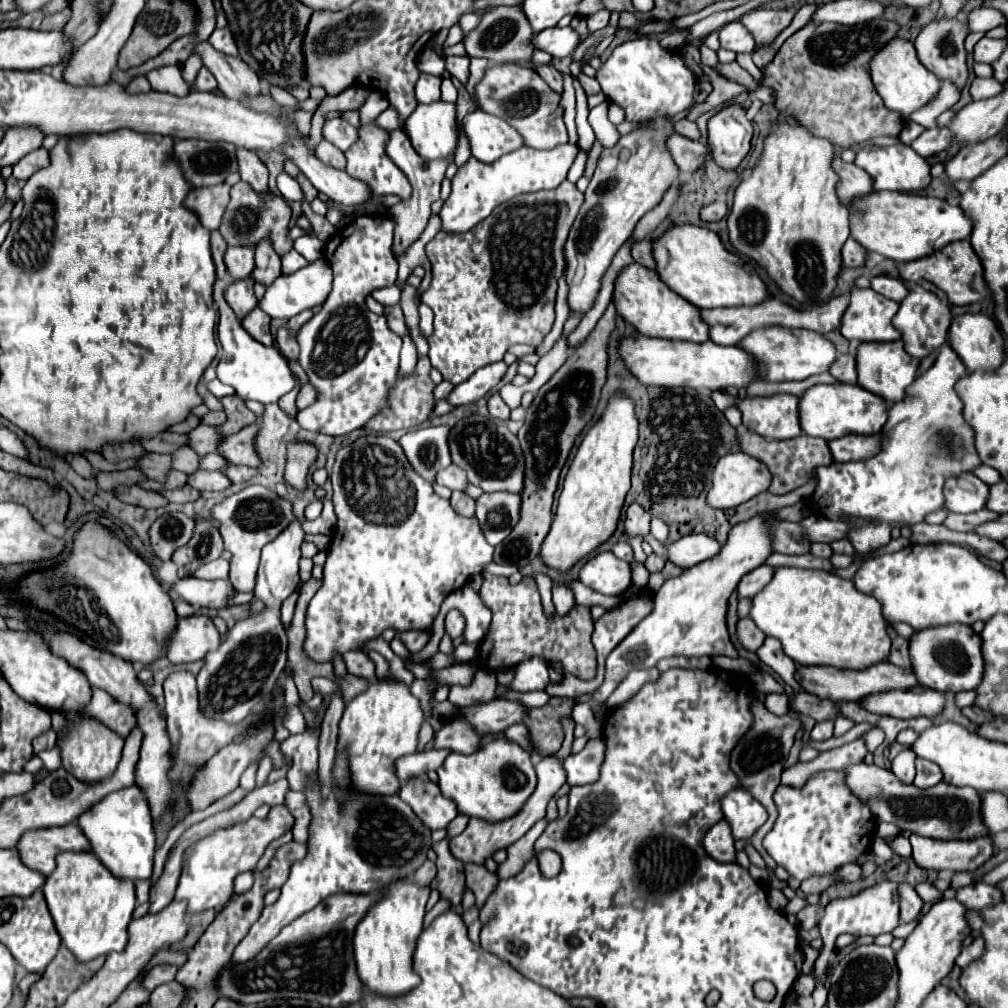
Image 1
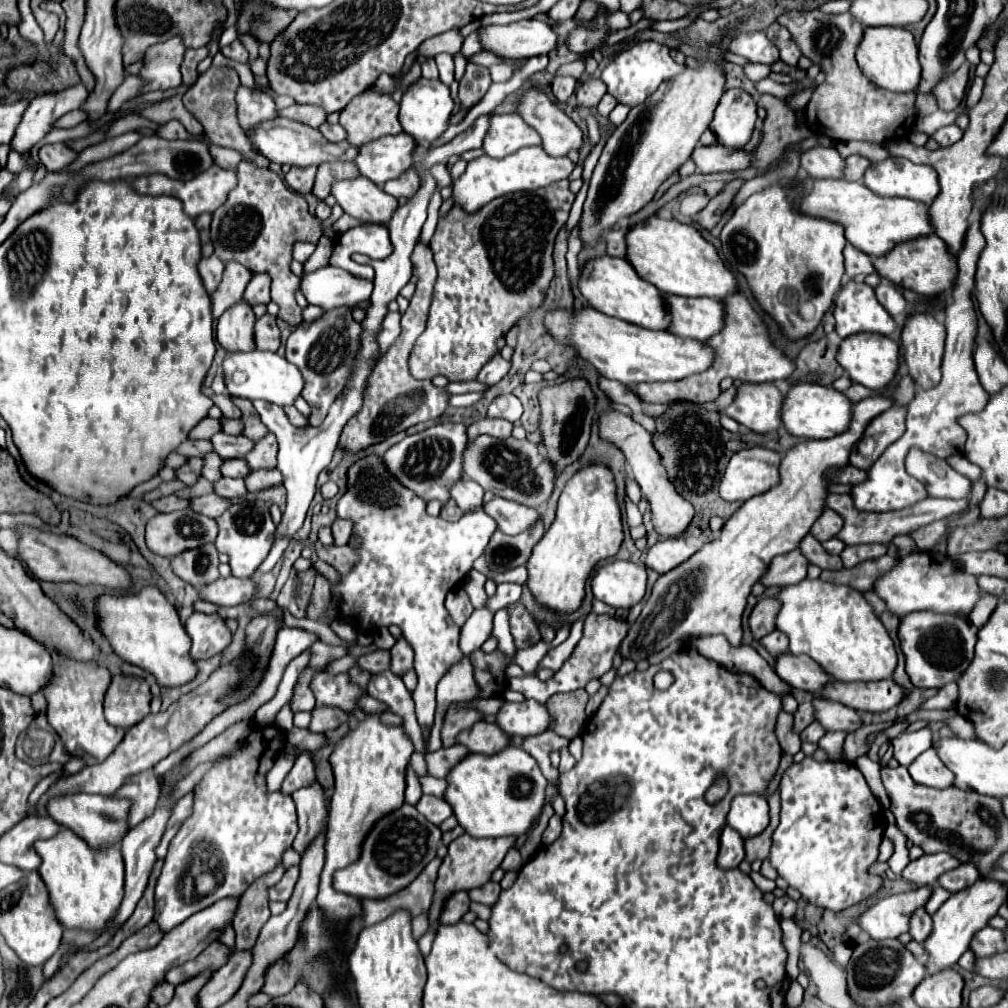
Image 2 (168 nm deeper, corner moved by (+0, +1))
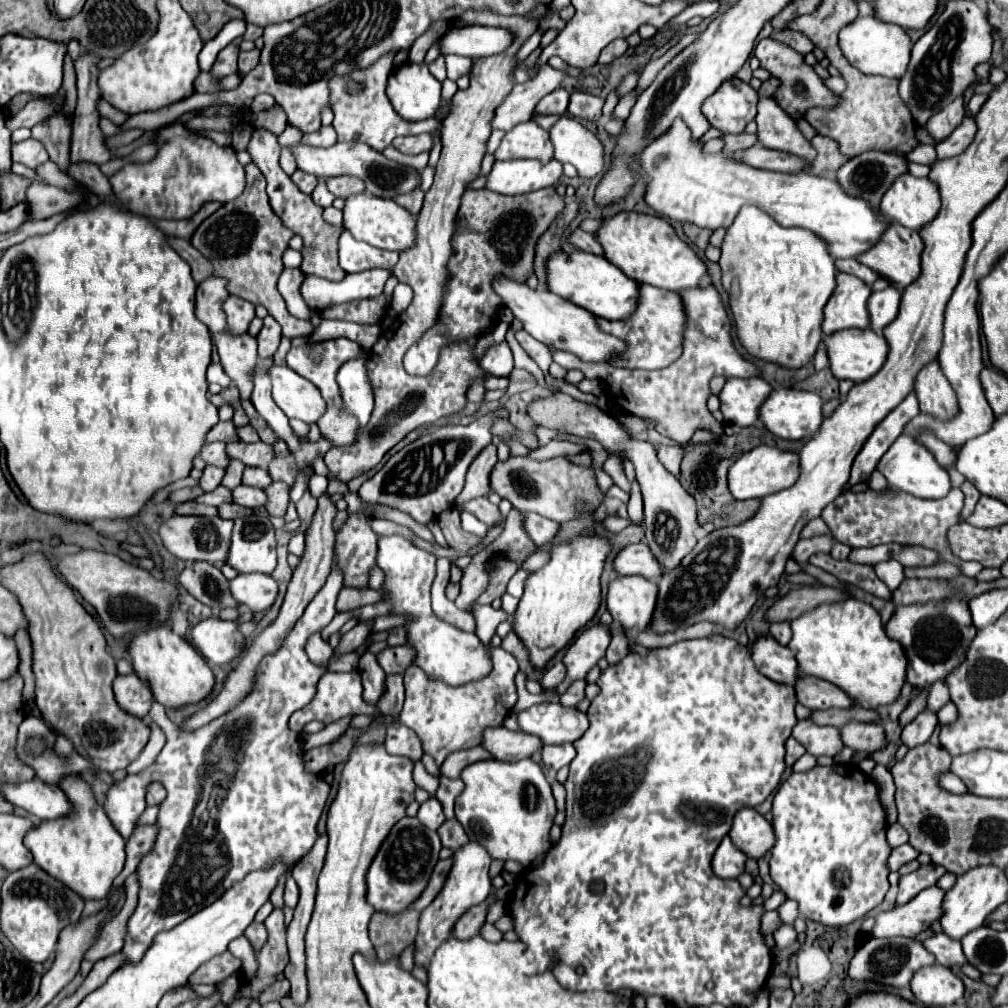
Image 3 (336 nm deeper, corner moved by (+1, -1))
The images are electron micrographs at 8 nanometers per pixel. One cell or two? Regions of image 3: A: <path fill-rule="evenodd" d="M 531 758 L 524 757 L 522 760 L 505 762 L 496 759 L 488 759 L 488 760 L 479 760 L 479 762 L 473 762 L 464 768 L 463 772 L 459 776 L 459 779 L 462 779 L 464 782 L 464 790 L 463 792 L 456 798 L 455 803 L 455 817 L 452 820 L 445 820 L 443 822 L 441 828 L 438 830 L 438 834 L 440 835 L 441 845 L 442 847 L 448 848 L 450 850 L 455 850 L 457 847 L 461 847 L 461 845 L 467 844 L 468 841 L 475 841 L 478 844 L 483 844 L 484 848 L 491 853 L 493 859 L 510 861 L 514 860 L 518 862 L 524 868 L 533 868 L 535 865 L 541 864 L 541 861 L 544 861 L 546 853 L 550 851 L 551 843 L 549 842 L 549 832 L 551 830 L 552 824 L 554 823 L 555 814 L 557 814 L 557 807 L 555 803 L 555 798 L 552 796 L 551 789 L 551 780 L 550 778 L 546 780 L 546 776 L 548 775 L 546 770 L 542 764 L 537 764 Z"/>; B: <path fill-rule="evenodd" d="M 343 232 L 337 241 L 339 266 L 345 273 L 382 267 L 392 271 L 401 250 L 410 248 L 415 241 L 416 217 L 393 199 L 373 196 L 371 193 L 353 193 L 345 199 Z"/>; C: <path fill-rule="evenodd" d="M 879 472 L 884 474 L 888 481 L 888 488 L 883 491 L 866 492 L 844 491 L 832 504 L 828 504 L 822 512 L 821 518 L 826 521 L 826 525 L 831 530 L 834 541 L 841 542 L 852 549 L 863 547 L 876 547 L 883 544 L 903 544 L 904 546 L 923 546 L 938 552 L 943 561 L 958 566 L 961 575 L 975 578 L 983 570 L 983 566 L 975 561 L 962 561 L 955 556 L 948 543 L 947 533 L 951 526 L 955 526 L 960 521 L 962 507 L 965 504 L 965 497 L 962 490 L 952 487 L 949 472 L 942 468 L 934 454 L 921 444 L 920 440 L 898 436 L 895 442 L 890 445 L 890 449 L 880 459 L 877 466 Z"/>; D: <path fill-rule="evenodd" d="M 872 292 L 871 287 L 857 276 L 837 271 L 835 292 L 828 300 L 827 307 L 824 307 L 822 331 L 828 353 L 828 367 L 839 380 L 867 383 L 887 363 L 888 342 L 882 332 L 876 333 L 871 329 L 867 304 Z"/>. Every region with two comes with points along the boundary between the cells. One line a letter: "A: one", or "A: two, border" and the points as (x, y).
A: two, border (455, 817), (463, 829), (469, 840)
B: two, border (343, 229), (347, 229), (357, 239), (377, 247), (395, 250), (398, 253)
C: two, border (953, 487), (943, 497), (938, 498), (918, 497), (906, 491), (888, 488)
D: two, border (870, 329), (867, 327), (847, 328), (824, 336)

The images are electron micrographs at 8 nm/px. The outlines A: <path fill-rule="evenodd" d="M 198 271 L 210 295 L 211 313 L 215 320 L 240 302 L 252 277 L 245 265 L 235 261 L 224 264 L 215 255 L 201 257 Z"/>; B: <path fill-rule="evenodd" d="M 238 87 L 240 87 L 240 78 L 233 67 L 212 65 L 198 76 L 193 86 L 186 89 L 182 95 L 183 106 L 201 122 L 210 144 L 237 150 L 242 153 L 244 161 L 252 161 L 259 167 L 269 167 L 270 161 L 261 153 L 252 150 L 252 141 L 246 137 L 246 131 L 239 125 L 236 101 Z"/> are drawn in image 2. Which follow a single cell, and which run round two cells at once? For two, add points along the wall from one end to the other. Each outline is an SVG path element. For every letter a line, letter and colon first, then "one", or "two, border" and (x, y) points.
A: two, border (224, 264), (221, 279), (210, 295)
B: one

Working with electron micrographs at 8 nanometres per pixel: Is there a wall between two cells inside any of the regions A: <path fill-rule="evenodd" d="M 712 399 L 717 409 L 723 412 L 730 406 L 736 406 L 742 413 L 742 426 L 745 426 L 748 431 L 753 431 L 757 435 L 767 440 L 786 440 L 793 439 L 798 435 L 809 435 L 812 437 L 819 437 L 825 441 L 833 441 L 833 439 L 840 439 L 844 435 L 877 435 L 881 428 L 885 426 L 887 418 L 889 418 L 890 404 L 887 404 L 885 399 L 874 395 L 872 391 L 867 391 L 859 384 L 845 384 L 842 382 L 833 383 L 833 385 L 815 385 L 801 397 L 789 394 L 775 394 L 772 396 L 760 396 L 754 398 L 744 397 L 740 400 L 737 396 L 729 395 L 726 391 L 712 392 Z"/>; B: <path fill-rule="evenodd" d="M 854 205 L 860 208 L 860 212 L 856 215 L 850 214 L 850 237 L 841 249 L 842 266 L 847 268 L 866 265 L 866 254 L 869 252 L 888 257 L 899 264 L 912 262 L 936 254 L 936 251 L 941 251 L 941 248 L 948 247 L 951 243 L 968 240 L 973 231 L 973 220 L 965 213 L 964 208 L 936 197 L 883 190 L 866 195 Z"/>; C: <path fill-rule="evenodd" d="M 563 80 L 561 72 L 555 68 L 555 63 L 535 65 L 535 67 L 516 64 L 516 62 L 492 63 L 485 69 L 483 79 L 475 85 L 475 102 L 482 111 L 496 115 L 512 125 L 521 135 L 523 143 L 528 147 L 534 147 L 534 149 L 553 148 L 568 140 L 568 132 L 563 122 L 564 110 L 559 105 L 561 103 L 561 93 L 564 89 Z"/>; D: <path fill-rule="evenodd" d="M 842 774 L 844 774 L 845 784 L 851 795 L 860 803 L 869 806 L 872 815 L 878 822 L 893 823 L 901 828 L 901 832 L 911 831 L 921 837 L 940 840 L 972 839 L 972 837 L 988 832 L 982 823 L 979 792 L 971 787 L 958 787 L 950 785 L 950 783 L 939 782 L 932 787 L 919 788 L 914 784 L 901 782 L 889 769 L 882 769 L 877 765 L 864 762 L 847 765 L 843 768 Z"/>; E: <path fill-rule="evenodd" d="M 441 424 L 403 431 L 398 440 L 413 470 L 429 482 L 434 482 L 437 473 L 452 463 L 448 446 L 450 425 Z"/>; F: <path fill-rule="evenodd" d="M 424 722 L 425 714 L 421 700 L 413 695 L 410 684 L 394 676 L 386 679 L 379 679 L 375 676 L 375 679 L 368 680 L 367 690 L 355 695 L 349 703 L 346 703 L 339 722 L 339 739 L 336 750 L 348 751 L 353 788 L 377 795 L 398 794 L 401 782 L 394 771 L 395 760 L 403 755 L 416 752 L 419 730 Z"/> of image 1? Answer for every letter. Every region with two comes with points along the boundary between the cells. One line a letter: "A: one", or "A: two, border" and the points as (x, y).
A: two, border (800, 397), (798, 401), (798, 418), (802, 433)
B: two, border (850, 236), (859, 243), (868, 252)
C: two, border (530, 67), (554, 90), (560, 93)
D: one
E: one
F: one

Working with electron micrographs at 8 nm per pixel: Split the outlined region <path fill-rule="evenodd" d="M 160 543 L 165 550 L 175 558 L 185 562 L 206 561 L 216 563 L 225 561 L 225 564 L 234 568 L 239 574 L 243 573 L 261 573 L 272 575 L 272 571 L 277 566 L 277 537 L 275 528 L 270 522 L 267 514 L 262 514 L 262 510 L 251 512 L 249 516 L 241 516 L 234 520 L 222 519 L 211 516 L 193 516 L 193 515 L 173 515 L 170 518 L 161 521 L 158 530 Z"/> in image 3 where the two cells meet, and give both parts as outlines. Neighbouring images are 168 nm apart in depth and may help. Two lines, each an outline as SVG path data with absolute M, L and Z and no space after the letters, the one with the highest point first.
M262 510L251 512L249 516L241 516L233 520L231 541L225 564L234 568L239 574L261 573L272 575L277 566L277 537L275 528L267 514Z
M173 515L161 521L158 530L160 543L175 558L185 562L206 561L216 563L225 561L228 555L233 520L211 516Z

